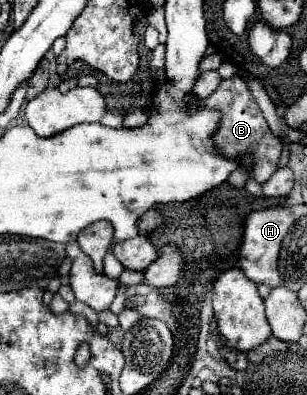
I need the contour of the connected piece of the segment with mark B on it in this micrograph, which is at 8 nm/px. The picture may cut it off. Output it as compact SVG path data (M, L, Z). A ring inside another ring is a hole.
M234 75L230 79L224 79L216 91L206 97L206 99L200 99L194 95L194 99L190 99L190 105L188 109L192 113L200 111L200 109L210 109L210 111L218 111L220 113L220 123L218 123L218 129L214 133L214 147L218 149L218 153L226 159L242 159L246 155L252 157L252 175L258 183L264 183L270 179L270 175L278 169L278 159L280 159L280 139L270 131L258 103L254 101L254 97L250 95L246 83L242 77Z

